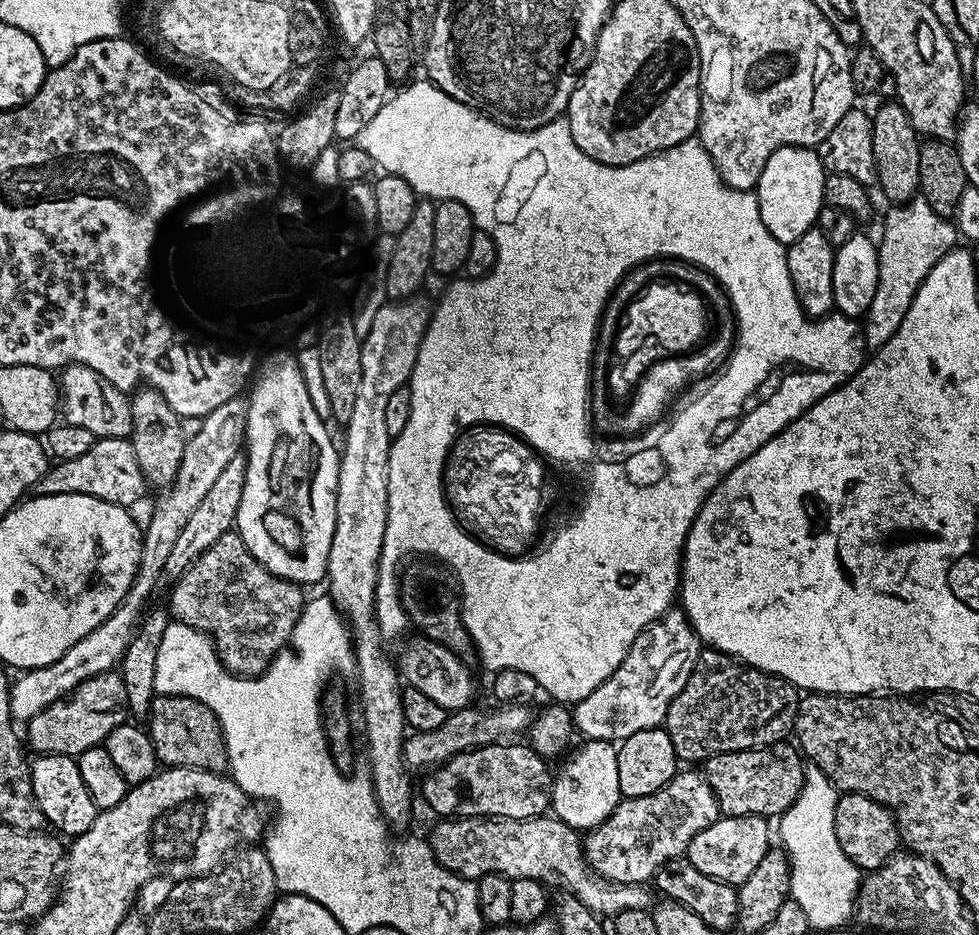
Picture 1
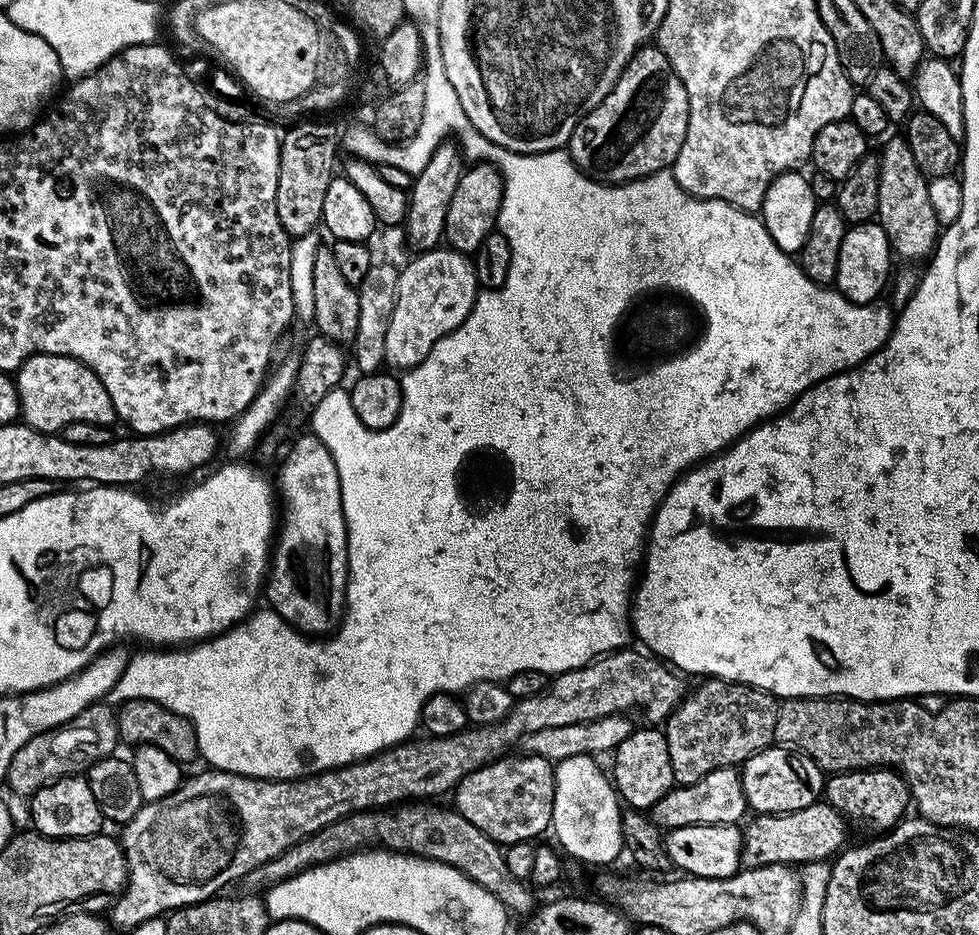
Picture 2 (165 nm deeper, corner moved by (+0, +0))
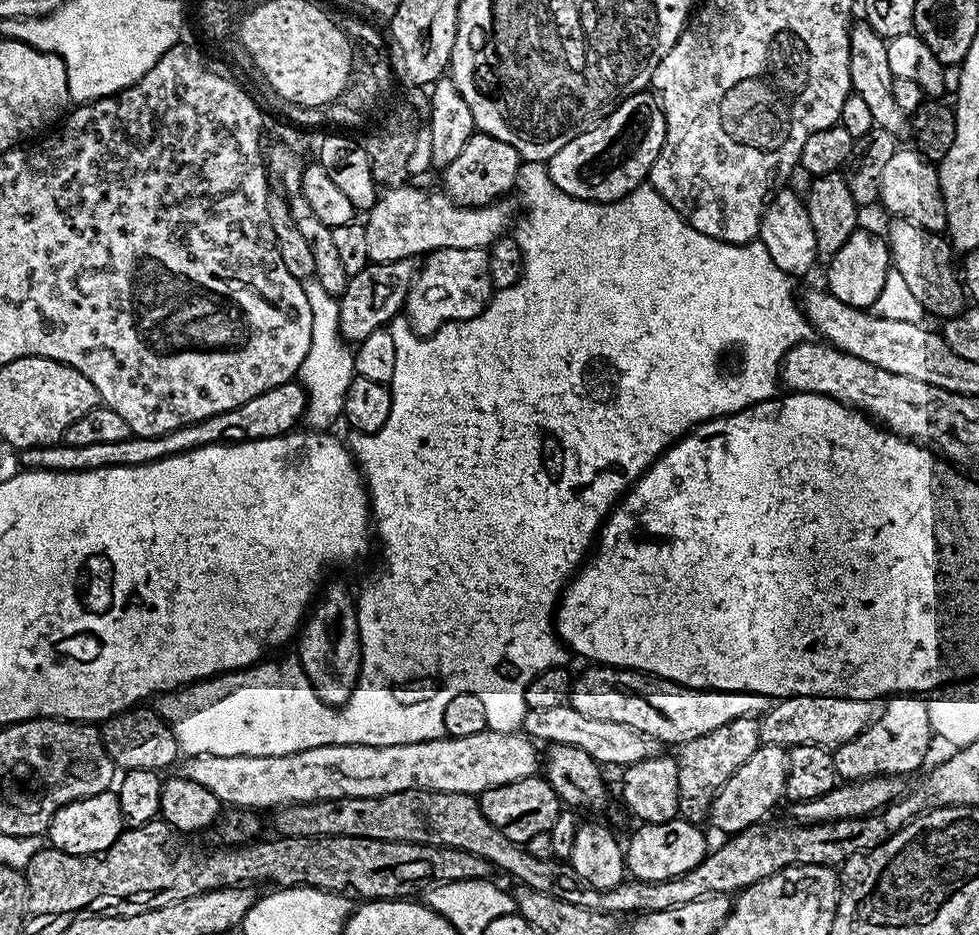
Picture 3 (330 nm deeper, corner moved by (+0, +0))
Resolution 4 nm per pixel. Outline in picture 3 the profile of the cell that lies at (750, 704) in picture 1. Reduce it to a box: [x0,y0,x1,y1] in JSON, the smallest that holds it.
[675,718,760,826]

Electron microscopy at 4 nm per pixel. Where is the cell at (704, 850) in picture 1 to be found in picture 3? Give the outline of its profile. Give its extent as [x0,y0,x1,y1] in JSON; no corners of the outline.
[626,820,710,882]

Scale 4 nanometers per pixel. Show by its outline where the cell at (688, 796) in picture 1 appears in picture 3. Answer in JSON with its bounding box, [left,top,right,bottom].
[707,744,790,834]

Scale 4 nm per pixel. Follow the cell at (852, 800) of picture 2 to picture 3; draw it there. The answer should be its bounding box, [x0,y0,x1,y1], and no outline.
[832,694,934,781]

